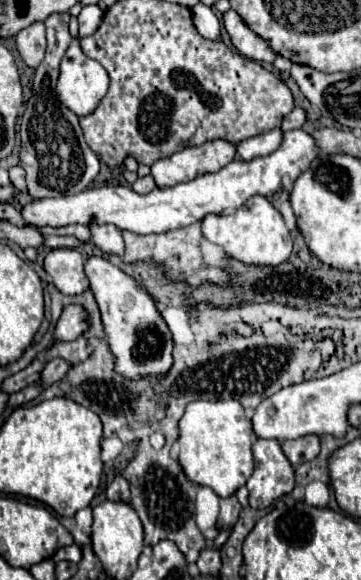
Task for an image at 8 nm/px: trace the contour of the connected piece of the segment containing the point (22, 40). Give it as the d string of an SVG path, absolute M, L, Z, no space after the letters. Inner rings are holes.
M35 22L17 34L17 50L23 62L31 68L37 68L45 56L45 24Z

